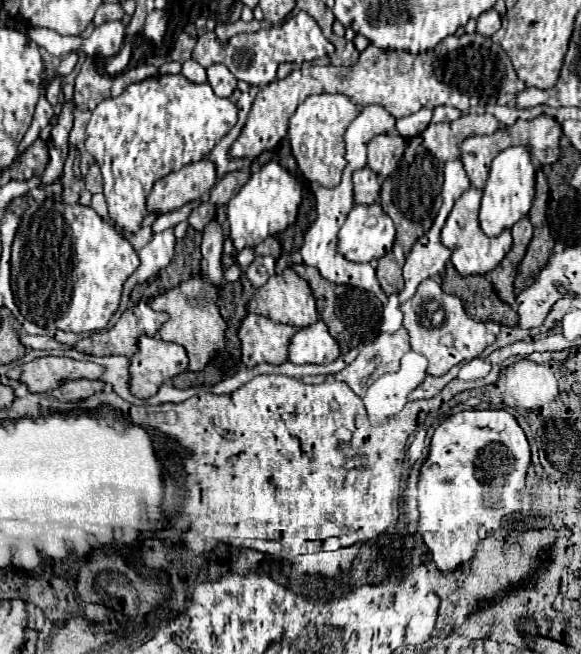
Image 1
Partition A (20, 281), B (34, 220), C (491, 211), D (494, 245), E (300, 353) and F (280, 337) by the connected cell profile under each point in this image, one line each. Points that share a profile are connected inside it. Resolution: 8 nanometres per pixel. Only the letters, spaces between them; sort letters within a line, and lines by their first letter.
A B
C
D
E
F

